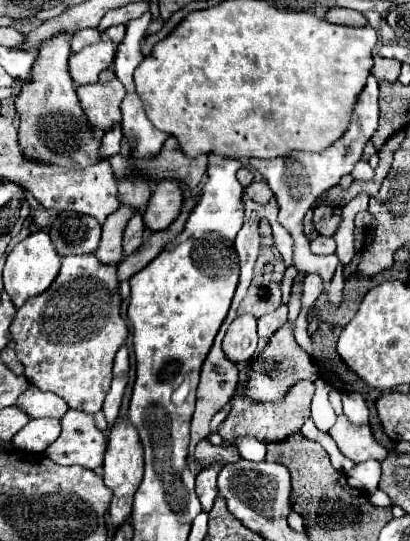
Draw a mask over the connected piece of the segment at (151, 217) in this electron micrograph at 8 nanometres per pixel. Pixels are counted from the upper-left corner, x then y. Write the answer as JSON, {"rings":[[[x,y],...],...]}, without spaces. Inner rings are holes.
{"rings":[[[163,180],[157,186],[157,192],[149,200],[149,206],[143,214],[143,224],[151,232],[165,230],[179,216],[183,206],[183,196],[175,180]]]}

